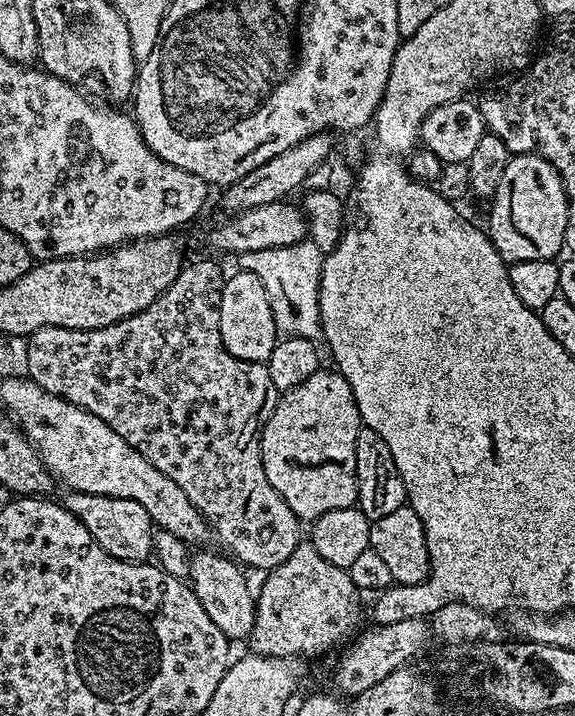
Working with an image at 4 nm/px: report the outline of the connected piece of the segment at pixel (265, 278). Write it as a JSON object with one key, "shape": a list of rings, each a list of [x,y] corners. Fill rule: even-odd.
{"shape":[[[307,238],[294,246],[247,253],[247,271],[258,274],[262,286],[266,286],[266,298],[270,298],[270,310],[274,314],[276,330],[281,337],[297,336],[317,342],[323,341],[318,294],[324,258],[325,253]]]}

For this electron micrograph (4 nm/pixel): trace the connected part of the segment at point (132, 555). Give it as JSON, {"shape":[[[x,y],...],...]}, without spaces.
{"shape":[[[71,490],[63,493],[62,503],[66,510],[75,514],[90,530],[94,542],[119,560],[134,560],[144,562],[154,552],[154,525],[150,514],[146,514],[143,506],[138,502],[126,498],[110,498],[102,494],[86,494],[85,492],[74,492]]]}

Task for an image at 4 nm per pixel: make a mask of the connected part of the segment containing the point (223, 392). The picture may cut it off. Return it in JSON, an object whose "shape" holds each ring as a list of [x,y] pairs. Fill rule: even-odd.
{"shape":[[[196,260],[193,264],[185,263],[181,267],[180,273],[174,278],[172,285],[158,299],[150,302],[150,306],[146,306],[146,310],[142,310],[122,322],[114,322],[110,326],[102,326],[98,330],[39,328],[37,332],[33,332],[31,336],[27,337],[29,346],[28,376],[38,386],[42,386],[42,390],[60,396],[74,406],[85,408],[90,414],[102,418],[102,422],[106,422],[106,426],[110,426],[110,430],[122,434],[122,438],[126,438],[126,442],[130,442],[130,446],[134,446],[134,450],[138,450],[138,454],[142,454],[142,458],[146,458],[146,462],[158,466],[158,470],[162,470],[162,474],[166,474],[166,478],[178,482],[178,486],[182,486],[186,498],[190,498],[190,502],[194,502],[196,509],[208,521],[208,527],[214,536],[217,536],[229,548],[227,551],[241,565],[247,566],[249,569],[252,567],[271,570],[282,562],[286,562],[286,558],[290,558],[290,554],[294,554],[296,547],[301,544],[300,527],[302,527],[302,521],[294,514],[294,510],[290,510],[290,506],[286,506],[282,494],[278,494],[278,490],[274,490],[274,486],[270,486],[270,478],[266,478],[266,470],[262,466],[260,435],[264,429],[264,424],[270,418],[270,414],[274,414],[278,399],[274,382],[270,382],[268,365],[267,363],[259,364],[242,358],[234,358],[234,354],[230,354],[222,342],[220,299],[225,279],[226,272],[223,272],[214,261]]]}

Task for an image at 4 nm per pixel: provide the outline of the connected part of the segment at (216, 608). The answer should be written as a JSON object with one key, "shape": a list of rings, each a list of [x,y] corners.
{"shape":[[[193,551],[188,562],[187,579],[192,593],[198,602],[202,602],[202,610],[210,614],[210,622],[214,622],[214,626],[218,626],[218,630],[222,630],[229,641],[236,642],[243,636],[244,639],[251,637],[256,624],[256,597],[254,588],[248,585],[244,577],[245,569],[235,559],[224,556],[216,552]]]}

